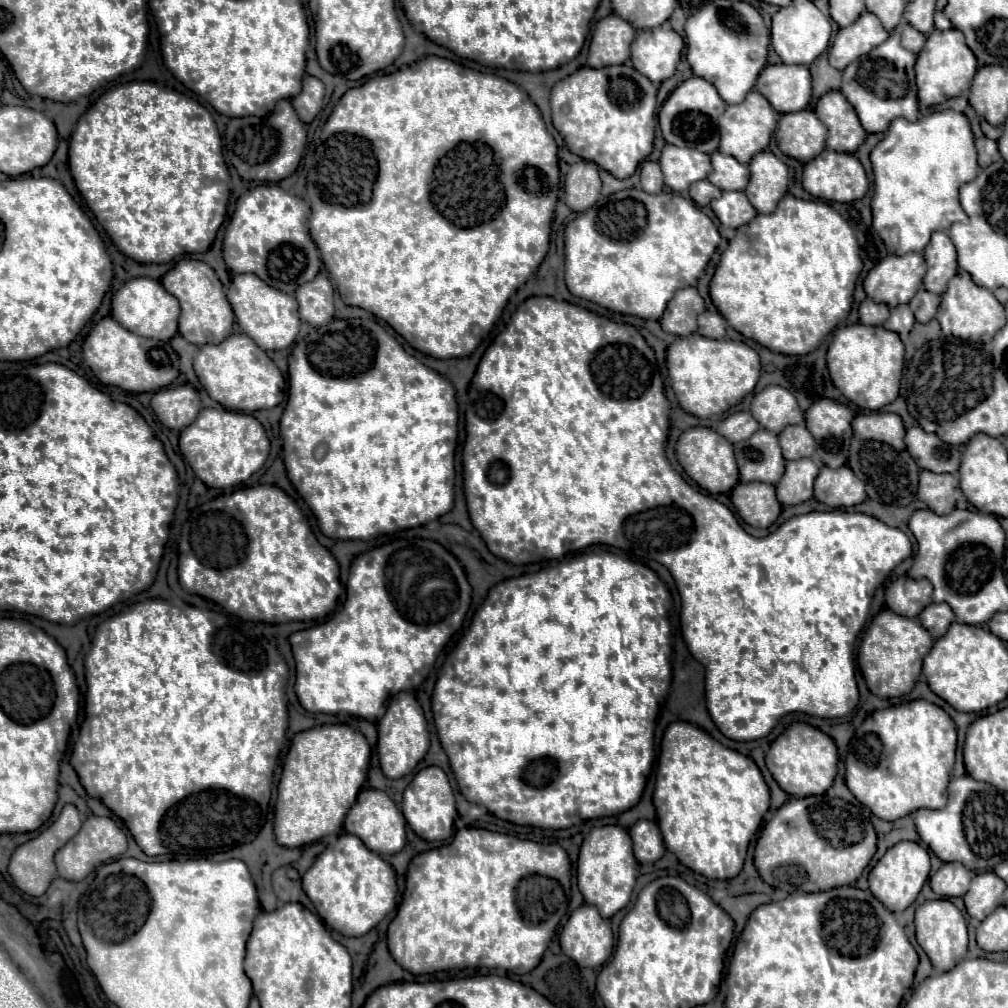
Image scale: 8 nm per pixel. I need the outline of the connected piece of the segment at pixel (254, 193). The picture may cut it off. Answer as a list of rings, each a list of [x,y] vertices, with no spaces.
[[[260,184],[254,190],[246,192],[244,196],[240,196],[234,216],[230,218],[226,226],[226,234],[224,234],[226,266],[238,274],[244,274],[244,272],[258,274],[258,278],[262,278],[268,286],[274,286],[276,290],[282,290],[286,294],[294,294],[294,290],[300,284],[310,282],[310,278],[314,278],[322,266],[320,252],[308,232],[308,214],[310,214],[310,208],[302,198],[284,192],[276,184]]]

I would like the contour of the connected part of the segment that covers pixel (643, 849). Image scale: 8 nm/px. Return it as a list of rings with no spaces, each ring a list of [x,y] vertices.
[[[638,820],[630,828],[634,842],[634,856],[638,862],[656,862],[664,856],[666,848],[656,820]]]

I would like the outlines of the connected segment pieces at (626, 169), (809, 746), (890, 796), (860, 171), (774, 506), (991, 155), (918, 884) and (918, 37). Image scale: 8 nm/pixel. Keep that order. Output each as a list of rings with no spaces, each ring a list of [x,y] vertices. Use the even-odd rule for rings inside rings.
[[[628,64],[580,68],[556,82],[550,94],[552,122],[570,152],[598,164],[616,178],[628,178],[652,152],[656,128],[656,84]]]
[[[794,722],[772,742],[766,752],[766,766],[780,788],[792,796],[804,798],[810,794],[824,794],[836,778],[838,750],[828,734],[806,722]]]
[[[912,700],[878,710],[864,720],[846,756],[848,790],[882,820],[898,820],[922,806],[946,806],[946,786],[954,766],[956,726],[952,718],[928,700]]]
[[[826,148],[822,154],[818,154],[814,160],[810,160],[804,166],[802,186],[812,196],[828,200],[828,202],[852,202],[852,200],[858,200],[866,194],[868,178],[866,178],[864,166],[860,164],[860,160],[854,154],[834,152],[830,148]]]
[[[740,482],[732,494],[732,504],[744,522],[758,528],[768,528],[780,516],[782,504],[776,498],[776,488],[766,482]]]
[[[986,136],[976,140],[976,150],[978,150],[978,164],[982,168],[986,168],[990,162],[998,162],[1000,160],[1000,152],[998,152],[998,144]]]
[[[898,842],[870,870],[868,884],[870,884],[870,892],[890,912],[902,912],[902,910],[906,910],[916,900],[918,892],[922,890],[924,882],[928,880],[928,874],[930,874],[930,856],[928,856],[928,850],[922,848],[918,842]]]
[[[904,24],[902,28],[902,46],[914,54],[918,54],[922,50],[926,42],[926,36],[924,34],[918,34],[918,30],[914,30],[910,24]]]

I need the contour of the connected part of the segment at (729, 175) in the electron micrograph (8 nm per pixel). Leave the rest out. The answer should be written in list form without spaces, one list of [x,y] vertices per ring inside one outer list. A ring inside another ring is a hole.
[[[720,152],[710,154],[712,158],[712,172],[708,174],[708,180],[718,186],[720,190],[744,190],[750,172],[746,164],[740,164],[734,156],[726,156]]]

